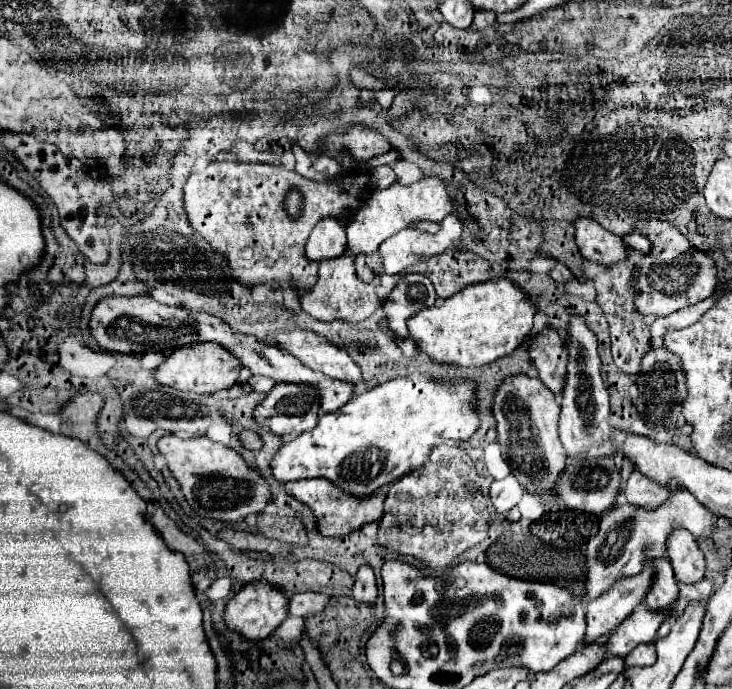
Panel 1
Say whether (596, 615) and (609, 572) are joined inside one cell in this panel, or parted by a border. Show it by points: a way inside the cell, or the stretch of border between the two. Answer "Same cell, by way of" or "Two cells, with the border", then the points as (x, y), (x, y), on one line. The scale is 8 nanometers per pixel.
Two cells, with the border (585, 604), (601, 597), (601, 594), (604, 594), (605, 590), (608, 590), (616, 581), (638, 574), (646, 567)

